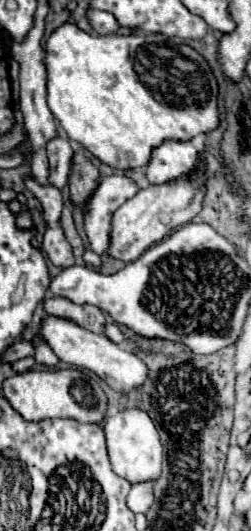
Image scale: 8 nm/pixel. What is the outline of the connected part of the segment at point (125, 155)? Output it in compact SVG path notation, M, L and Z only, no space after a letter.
M63 24L61 28L57 28L49 40L47 40L47 50L45 50L45 66L47 66L47 102L51 112L55 114L55 118L59 120L61 128L65 130L67 138L79 142L83 148L87 148L95 158L99 158L103 164L109 164L111 168L117 170L135 170L141 168L145 164L149 164L149 156L151 150L157 148L157 144L163 144L165 140L191 140L197 134L207 134L215 128L219 128L219 108L217 108L217 94L219 94L219 86L217 80L207 64L207 60L193 50L187 44L167 44L165 38L161 38L159 34L109 34L109 36L89 36L81 30L77 30L73 24Z

